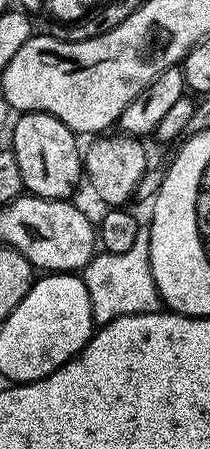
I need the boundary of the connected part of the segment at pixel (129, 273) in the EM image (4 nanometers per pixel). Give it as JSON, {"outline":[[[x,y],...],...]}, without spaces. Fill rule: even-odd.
{"outline":[[[142,229],[135,237],[135,245],[127,253],[97,253],[85,266],[83,278],[91,301],[93,322],[104,325],[119,317],[131,317],[162,310],[163,300],[151,273],[149,256],[149,232]]]}

